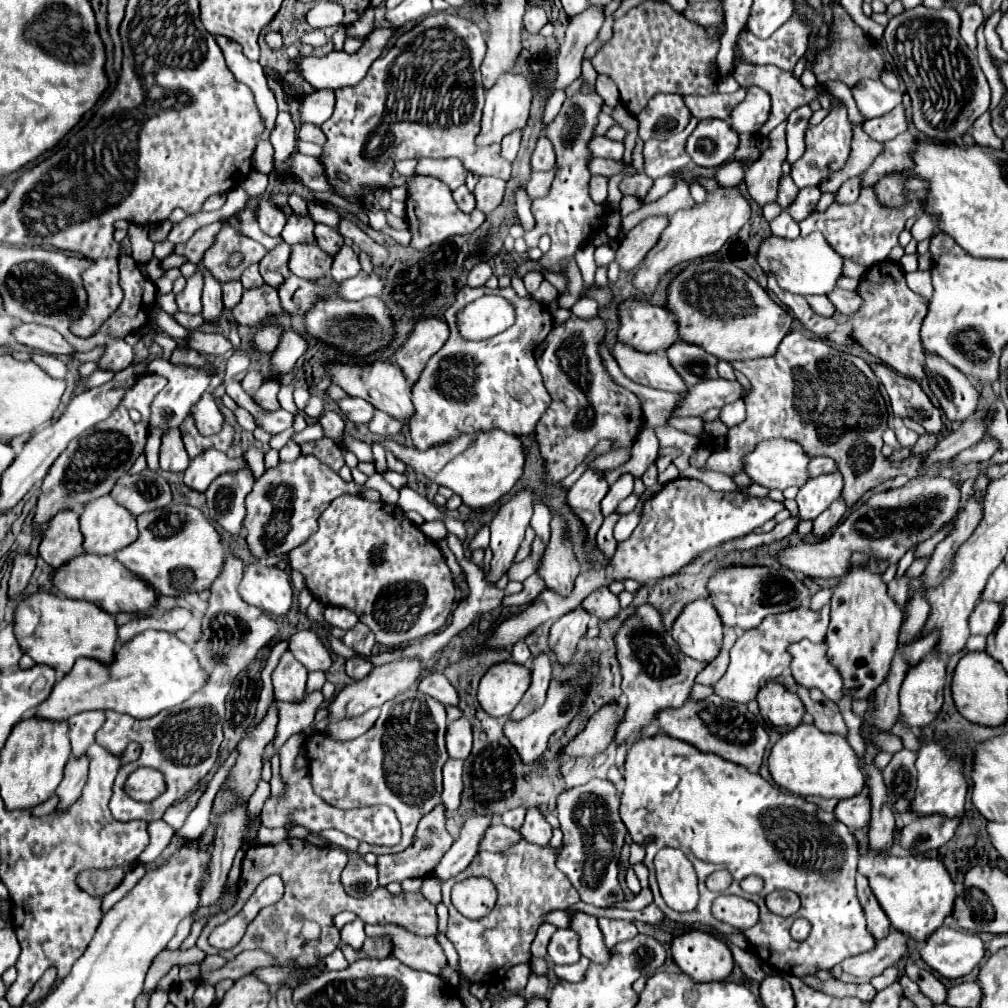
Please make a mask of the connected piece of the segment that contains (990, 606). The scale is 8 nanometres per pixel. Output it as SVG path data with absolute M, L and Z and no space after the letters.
M978 601L978 605L974 607L970 619L968 619L968 625L970 625L970 633L972 635L988 635L992 633L992 629L996 627L998 623L998 617L1000 617L1000 611L1002 611L1002 605L998 603L984 603L984 601Z

